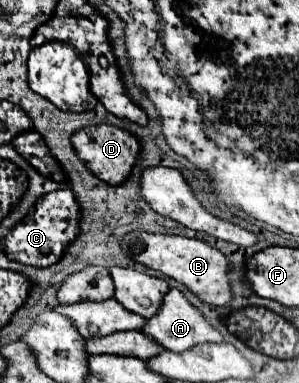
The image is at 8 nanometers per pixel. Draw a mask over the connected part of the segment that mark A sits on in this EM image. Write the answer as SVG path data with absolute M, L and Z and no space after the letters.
M170 289L168 295L164 297L164 305L160 307L158 315L148 319L146 325L142 327L142 333L146 333L148 337L152 337L154 341L158 341L164 349L168 351L186 351L186 349L192 349L200 343L224 343L224 337L222 333L208 325L208 319L200 313L200 309L196 309L180 289Z

